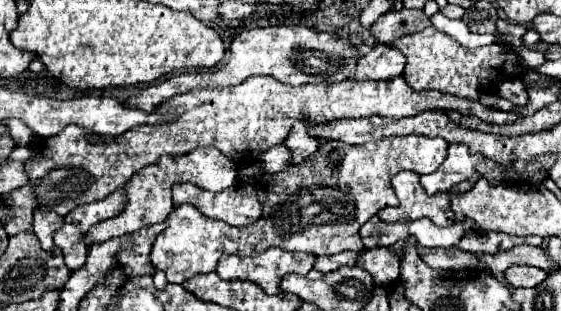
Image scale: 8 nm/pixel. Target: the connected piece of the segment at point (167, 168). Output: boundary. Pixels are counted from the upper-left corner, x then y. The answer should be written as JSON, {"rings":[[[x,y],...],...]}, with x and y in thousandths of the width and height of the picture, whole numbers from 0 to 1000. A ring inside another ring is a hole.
{"rings":[[[381,469],[349,476],[321,508],[289,502],[278,527],[246,547],[228,579],[221,682],[210,688],[207,701],[196,701],[196,707],[160,733],[160,746],[153,752],[153,785],[178,785],[178,778],[189,778],[189,772],[217,759],[217,752],[235,752],[264,720],[289,720],[296,707],[296,695],[307,682],[307,598],[310,592],[342,585],[371,617],[396,617],[396,611],[410,605],[421,579],[424,579],[424,534],[406,502],[389,489],[389,476],[381,476]]]}

